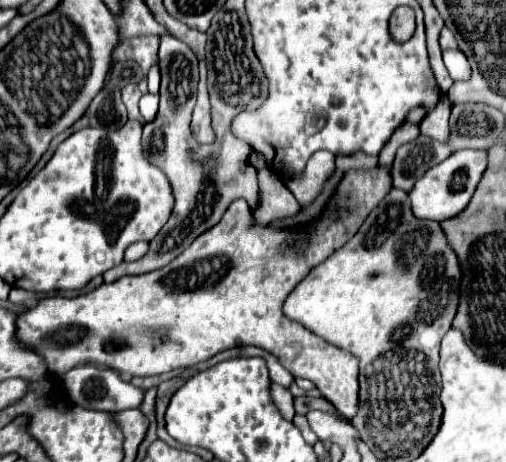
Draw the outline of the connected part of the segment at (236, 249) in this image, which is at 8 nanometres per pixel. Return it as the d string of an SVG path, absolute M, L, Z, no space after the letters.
M376 166L372 170L348 170L344 172L344 178L334 192L334 200L326 204L322 214L310 220L310 224L298 224L296 230L274 228L272 224L256 224L246 200L236 199L228 206L216 226L200 234L168 266L140 276L124 276L112 284L102 284L78 298L46 298L36 308L20 314L18 336L26 344L34 346L36 352L44 356L48 368L56 374L64 374L78 364L90 362L100 366L106 364L120 374L156 376L178 368L184 370L234 346L260 346L272 352L294 378L310 380L320 390L322 398L332 402L334 408L346 416L346 420L352 420L356 416L360 390L356 356L316 336L300 322L288 320L282 312L282 304L286 296L296 288L296 284L304 280L304 274L308 274L316 264L322 264L328 256L332 256L332 252L336 252L358 232L368 214L390 190L392 176L390 168L386 166Z

